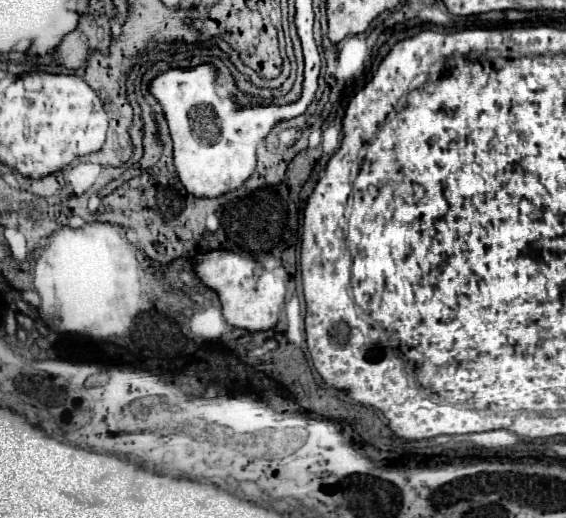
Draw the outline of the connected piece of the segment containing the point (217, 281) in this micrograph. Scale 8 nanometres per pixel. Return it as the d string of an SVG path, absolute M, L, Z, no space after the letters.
M214 249L194 255L194 271L206 287L218 293L224 309L224 317L230 325L248 331L266 331L276 325L286 295L284 267L276 267L268 271L256 259L242 257L240 253L228 249Z

